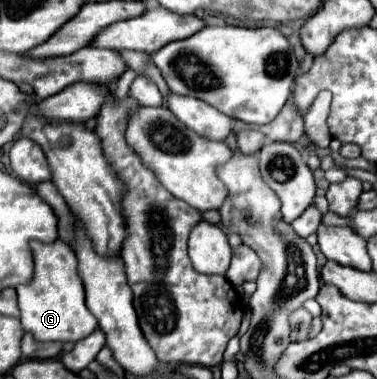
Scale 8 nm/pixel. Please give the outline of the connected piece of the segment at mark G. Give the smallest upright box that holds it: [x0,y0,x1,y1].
[17,239,97,341]

